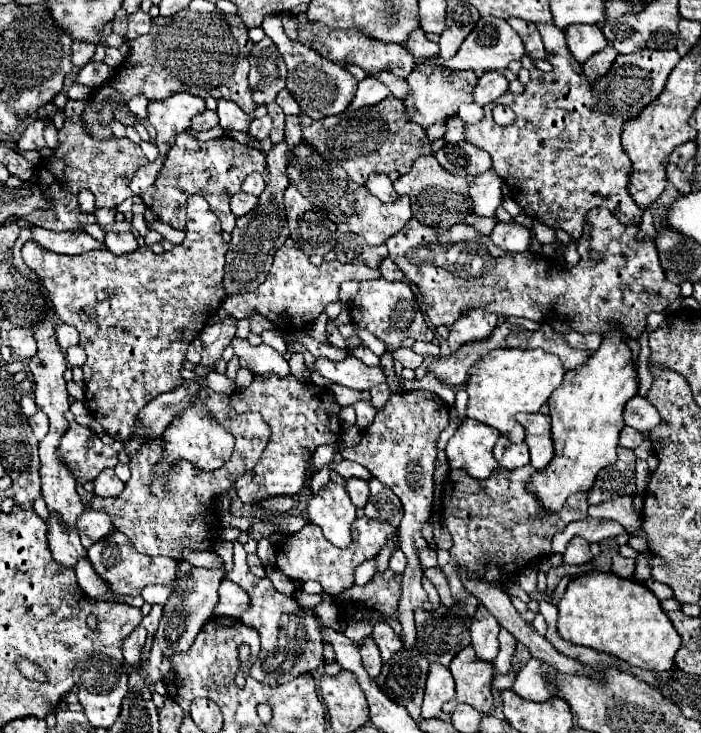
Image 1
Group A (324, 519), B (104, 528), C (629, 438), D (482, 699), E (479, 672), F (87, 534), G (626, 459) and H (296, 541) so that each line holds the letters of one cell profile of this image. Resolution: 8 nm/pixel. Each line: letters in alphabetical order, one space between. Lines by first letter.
A
B F
C
D E
G
H

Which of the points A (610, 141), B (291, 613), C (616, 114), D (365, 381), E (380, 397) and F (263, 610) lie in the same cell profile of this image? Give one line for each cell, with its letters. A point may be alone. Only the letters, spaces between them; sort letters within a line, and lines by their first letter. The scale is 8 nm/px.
A C
B F
D
E

